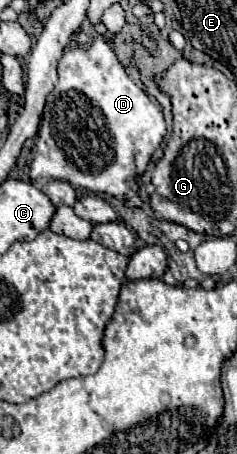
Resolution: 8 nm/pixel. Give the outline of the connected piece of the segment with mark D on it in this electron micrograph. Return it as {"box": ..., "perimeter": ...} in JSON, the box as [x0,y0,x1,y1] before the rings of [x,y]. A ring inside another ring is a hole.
{"box":[29,36,167,208],"perimeter":[[[97,36],[89,48],[67,48],[59,60],[59,80],[53,92],[47,96],[29,176],[33,182],[39,182],[41,178],[65,180],[89,192],[111,194],[129,208],[141,208],[143,200],[139,196],[139,176],[147,170],[153,152],[163,144],[165,136],[167,124],[161,108],[155,106],[149,96],[129,78],[113,48]]]}

